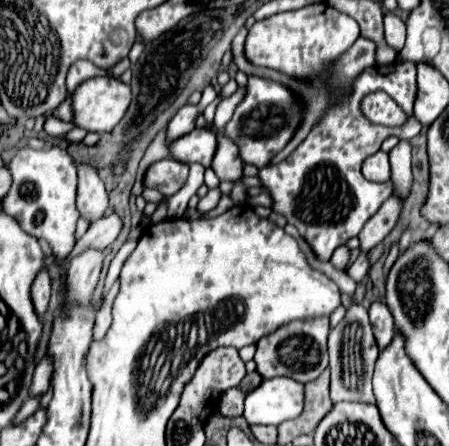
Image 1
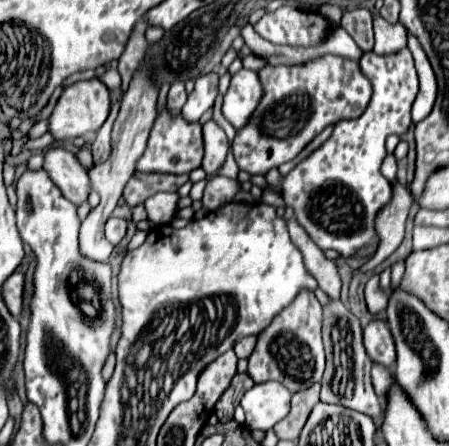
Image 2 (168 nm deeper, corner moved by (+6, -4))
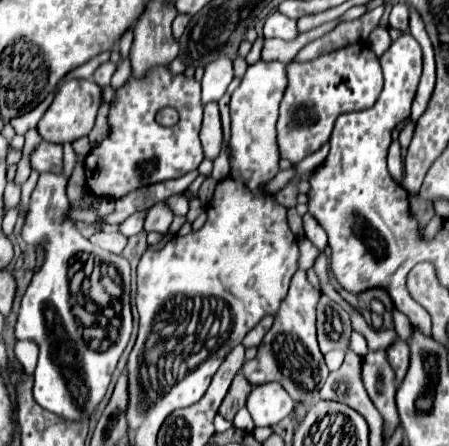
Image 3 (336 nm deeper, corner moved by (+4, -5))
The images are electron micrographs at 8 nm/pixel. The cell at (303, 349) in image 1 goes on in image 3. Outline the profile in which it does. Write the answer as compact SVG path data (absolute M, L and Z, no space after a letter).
M296 270L290 290L276 312L276 320L258 346L256 358L244 362L242 366L242 374L252 386L278 382L294 402L314 404L318 400L318 392L328 378L328 368L316 342L316 306L320 296L322 292L308 282L306 272Z

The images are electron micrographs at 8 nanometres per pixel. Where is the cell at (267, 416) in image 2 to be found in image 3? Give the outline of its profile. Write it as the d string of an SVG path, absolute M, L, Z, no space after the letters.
M270 382L254 386L246 406L256 426L274 426L294 410L294 400L278 382Z

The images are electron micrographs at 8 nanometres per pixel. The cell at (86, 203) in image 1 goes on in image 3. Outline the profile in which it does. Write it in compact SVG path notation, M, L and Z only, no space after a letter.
M40 142L30 154L30 166L36 172L60 172L62 166L62 146L52 142Z

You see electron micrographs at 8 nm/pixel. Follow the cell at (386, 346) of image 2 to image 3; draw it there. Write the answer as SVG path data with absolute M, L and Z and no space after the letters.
M396 340L390 348L388 348L388 358L392 362L392 368L396 370L396 382L400 384L408 372L408 364L410 364L410 348L406 342Z

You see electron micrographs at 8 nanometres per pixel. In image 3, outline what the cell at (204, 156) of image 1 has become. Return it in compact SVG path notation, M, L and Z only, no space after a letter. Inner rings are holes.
M154 66L144 76L130 76L124 86L116 90L108 114L108 136L88 154L86 186L98 198L124 198L126 194L156 182L180 178L196 170L204 160L202 144L198 138L202 122L200 82L184 74L172 74L170 66ZM164 106L174 106L180 114L178 124L172 128L160 126L154 118Z

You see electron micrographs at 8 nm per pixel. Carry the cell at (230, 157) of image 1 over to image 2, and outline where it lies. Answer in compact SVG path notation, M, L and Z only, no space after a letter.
M208 121L202 129L204 129L202 169L206 171L206 175L216 175L226 161L226 155L230 151L230 141L228 141L226 133L214 121Z

